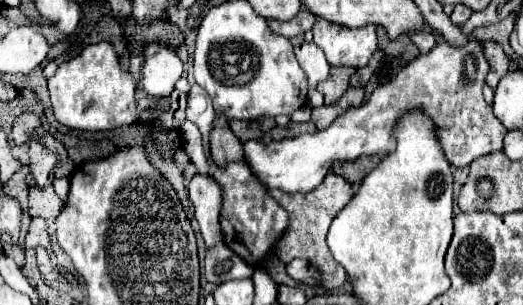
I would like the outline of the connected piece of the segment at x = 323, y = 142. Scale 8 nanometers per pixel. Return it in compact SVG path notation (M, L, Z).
M469 40L461 48L449 46L449 42L439 42L429 54L421 54L415 60L411 60L391 82L381 84L379 88L375 88L365 104L341 114L341 118L337 118L329 128L319 130L315 134L301 134L301 136L295 136L295 138L285 138L285 140L269 142L269 144L255 142L255 140L245 142L243 144L245 160L249 162L251 172L269 190L279 188L285 194L311 192L321 184L321 180L325 178L325 174L329 172L329 168L331 168L331 164L335 160L345 162L345 160L355 160L359 156L369 156L369 154L381 154L381 156L389 154L393 150L393 146L395 146L395 142L391 138L391 128L395 124L395 118L405 110L425 108L427 114L431 118L435 118L435 124L437 124L437 130L439 130L441 144L443 144L447 160L453 166L467 166L469 162L473 162L475 158L479 158L483 154L503 150L503 138L507 134L505 126L501 126L501 122L495 118L493 108L487 106L487 102L483 100L483 86L485 86L487 72L489 72L489 62L485 60L483 44L479 40Z

